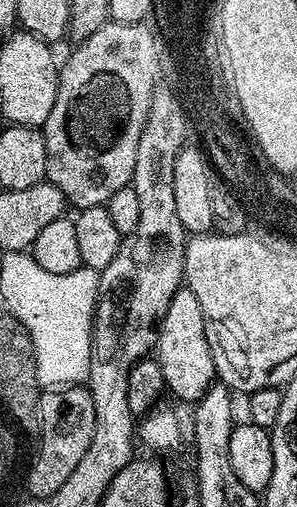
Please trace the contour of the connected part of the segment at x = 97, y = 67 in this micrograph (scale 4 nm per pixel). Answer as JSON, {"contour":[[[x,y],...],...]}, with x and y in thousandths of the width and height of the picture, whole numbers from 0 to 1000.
{"contour":[[[360,43],[340,47],[327,59],[259,89],[263,97],[226,114],[195,136],[195,183],[189,185],[189,201],[175,205],[175,225],[162,225],[162,233],[135,247],[135,258],[148,272],[148,296],[162,304],[162,320],[155,321],[155,355],[192,367],[222,387],[226,404],[246,406],[253,412],[327,410],[354,404],[374,391],[377,383],[391,383],[391,375],[428,369],[448,357],[451,337],[458,335],[458,296],[471,288],[471,264],[492,247],[492,235],[505,231],[505,211],[525,187],[519,164],[535,164],[532,132],[522,124],[519,87],[508,85],[512,65],[492,57],[492,47],[391,47]]]}

